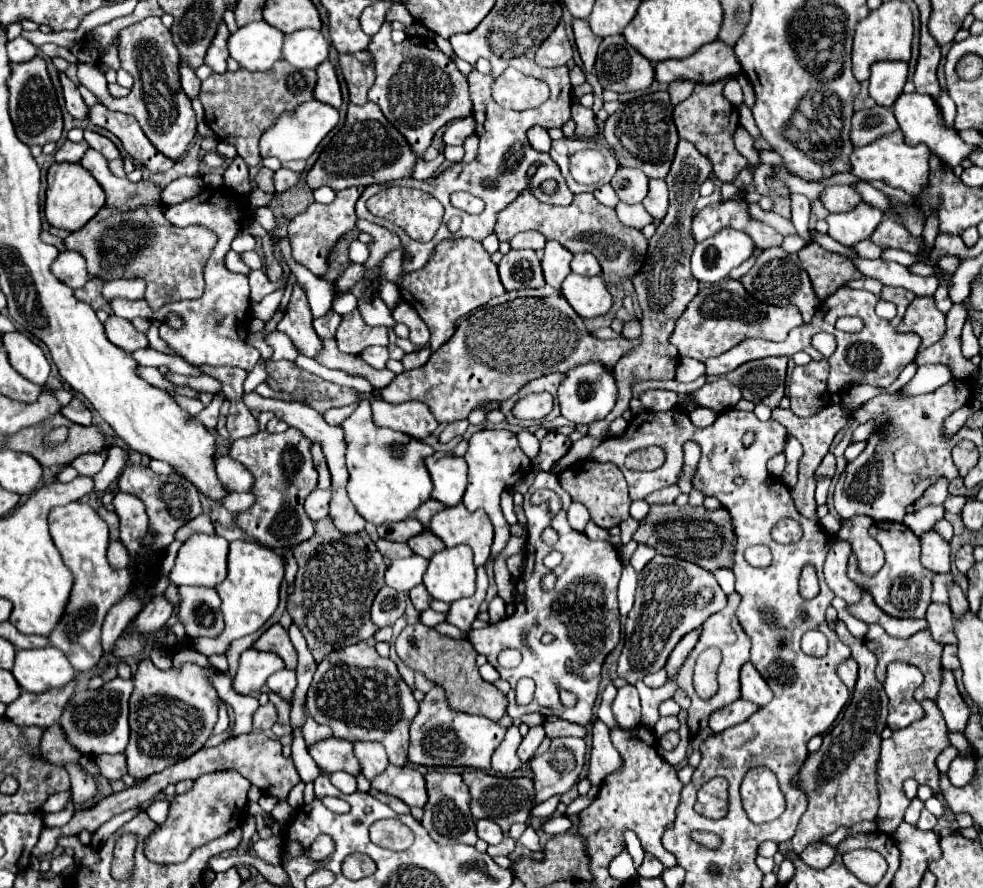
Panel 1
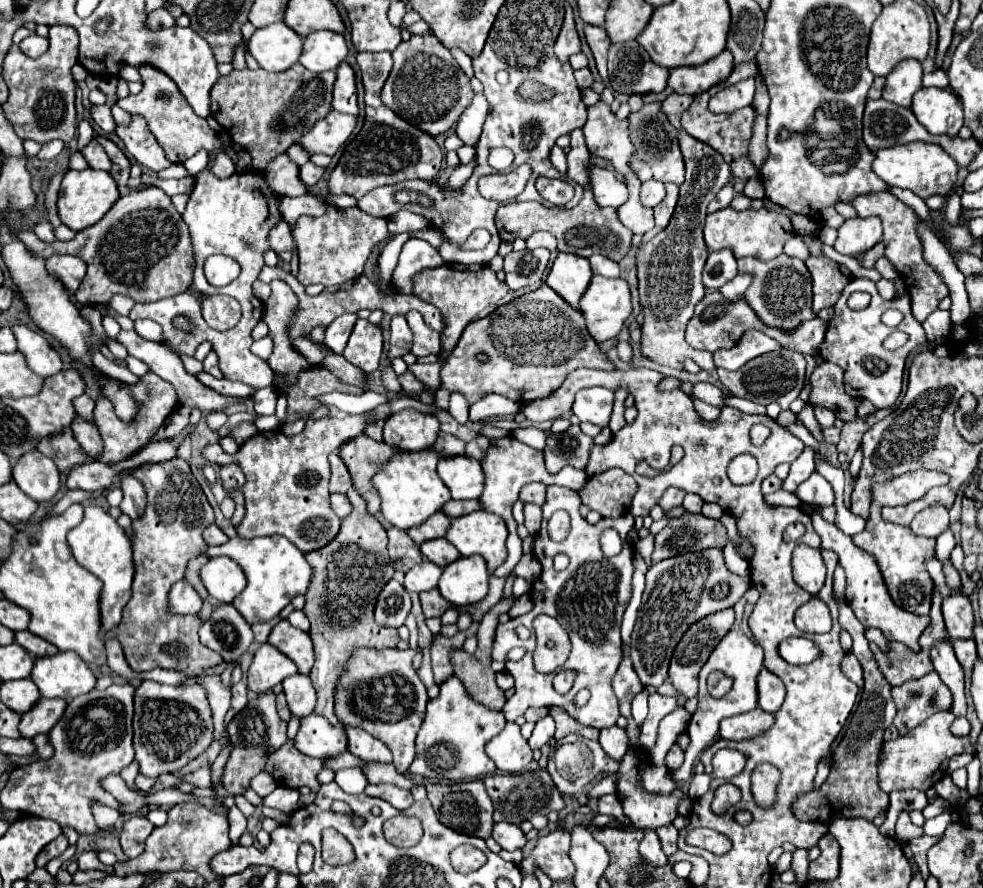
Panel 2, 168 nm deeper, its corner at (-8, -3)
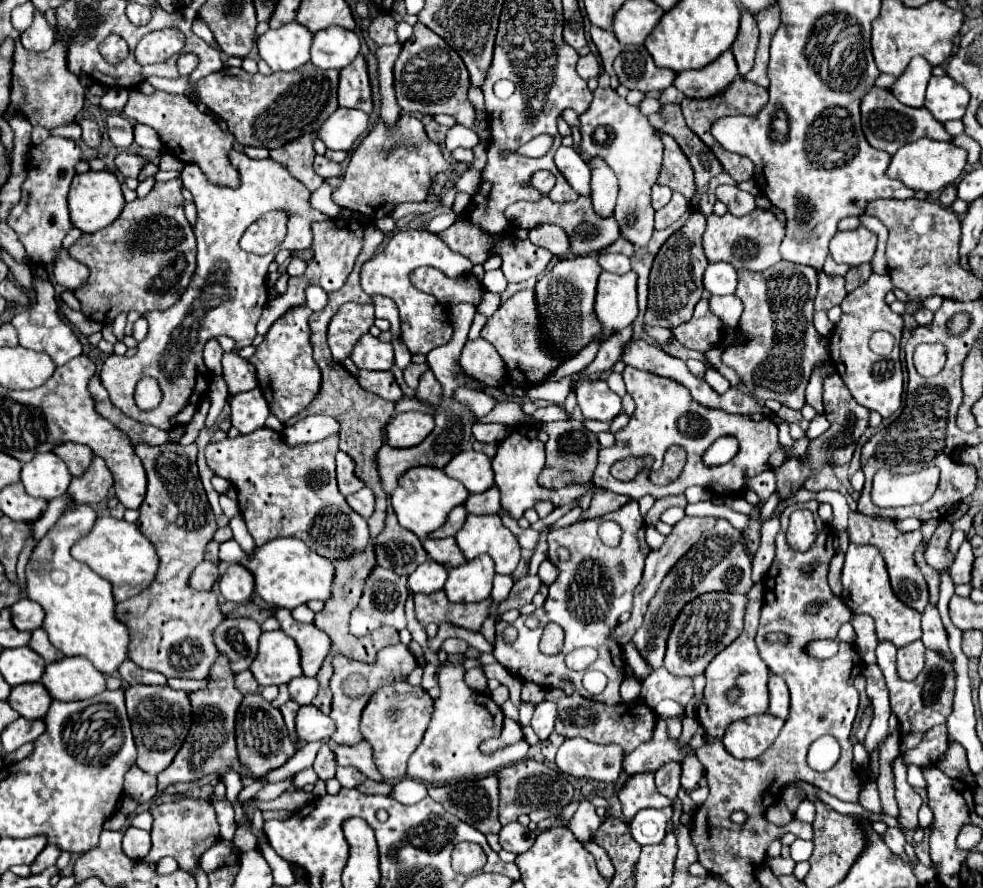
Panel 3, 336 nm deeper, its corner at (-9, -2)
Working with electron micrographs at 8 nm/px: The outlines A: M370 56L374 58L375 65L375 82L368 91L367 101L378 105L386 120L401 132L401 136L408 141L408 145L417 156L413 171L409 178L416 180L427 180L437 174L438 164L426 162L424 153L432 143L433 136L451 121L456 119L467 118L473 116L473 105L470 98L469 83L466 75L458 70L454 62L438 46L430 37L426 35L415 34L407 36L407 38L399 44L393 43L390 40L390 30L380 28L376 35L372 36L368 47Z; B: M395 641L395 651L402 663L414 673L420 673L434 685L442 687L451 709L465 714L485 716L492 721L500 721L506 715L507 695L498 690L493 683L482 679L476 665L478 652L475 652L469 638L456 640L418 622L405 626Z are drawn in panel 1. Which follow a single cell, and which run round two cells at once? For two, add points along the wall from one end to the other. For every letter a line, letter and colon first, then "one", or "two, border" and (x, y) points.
A: one
B: one

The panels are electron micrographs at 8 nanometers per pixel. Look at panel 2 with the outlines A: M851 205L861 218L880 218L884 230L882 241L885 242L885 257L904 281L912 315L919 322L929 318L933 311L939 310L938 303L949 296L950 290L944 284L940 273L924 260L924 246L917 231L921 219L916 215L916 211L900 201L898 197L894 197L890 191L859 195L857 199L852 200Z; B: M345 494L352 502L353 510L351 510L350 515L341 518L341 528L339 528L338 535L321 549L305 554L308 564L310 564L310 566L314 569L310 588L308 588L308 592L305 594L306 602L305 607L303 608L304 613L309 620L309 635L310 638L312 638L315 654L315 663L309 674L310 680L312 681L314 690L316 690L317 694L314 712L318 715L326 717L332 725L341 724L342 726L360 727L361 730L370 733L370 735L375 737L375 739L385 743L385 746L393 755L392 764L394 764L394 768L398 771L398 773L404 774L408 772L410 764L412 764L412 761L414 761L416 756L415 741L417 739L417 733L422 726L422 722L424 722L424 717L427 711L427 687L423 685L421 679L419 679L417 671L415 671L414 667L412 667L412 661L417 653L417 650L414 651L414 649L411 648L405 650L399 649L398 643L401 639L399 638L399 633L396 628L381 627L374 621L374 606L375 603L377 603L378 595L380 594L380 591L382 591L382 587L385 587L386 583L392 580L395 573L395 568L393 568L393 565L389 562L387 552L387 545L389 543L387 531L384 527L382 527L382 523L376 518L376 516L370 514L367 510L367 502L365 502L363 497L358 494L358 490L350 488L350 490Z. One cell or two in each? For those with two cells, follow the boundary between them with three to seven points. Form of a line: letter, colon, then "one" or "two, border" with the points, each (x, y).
A: one
B: two, border (397, 648), (361, 647), (350, 655), (334, 688), (334, 713), (339, 723)

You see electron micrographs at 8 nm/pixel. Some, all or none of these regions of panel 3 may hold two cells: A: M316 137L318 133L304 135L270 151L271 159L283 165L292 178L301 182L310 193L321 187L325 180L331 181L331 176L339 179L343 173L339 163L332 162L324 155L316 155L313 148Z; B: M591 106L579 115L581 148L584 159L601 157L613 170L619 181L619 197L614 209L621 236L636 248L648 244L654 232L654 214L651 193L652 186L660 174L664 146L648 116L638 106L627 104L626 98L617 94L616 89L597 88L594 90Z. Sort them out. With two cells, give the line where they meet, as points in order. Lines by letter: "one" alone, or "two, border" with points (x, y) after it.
A: two, border (315, 154), (311, 162), (311, 168), (324, 180)
B: one

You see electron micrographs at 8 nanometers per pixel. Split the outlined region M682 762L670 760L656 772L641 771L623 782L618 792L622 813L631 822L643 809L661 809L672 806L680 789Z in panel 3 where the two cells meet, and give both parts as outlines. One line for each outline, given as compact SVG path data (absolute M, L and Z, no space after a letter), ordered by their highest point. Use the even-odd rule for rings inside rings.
M670 760L660 766L655 774L655 784L659 792L669 797L671 801L678 798L677 794L680 789L680 780L682 776L682 762Z
M641 771L632 774L623 782L618 792L622 813L626 822L631 822L643 809L661 809L672 806L671 799L659 792L655 784L655 774L652 771Z

